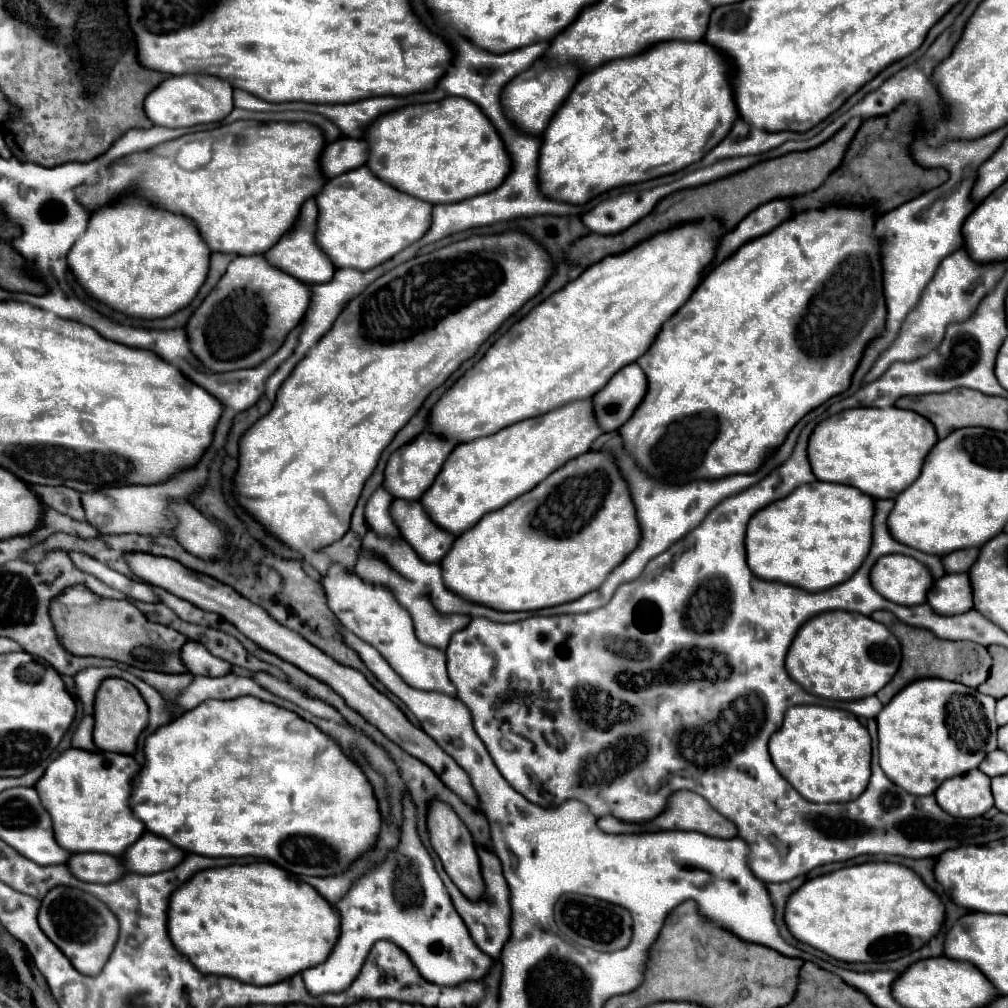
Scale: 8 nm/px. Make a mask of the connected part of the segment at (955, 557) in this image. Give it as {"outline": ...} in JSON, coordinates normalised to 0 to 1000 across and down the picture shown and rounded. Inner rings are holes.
{"outline":[[[958,544],[958,546],[950,546],[937,552],[935,558],[937,558],[938,567],[960,567],[966,556],[970,556],[970,548],[972,544]]]}

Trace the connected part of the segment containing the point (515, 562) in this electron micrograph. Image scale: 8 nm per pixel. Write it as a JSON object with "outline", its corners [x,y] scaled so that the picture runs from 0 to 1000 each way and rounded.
{"outline":[[[581,448],[581,450],[562,458],[558,464],[548,468],[542,476],[538,476],[526,488],[514,492],[512,496],[508,496],[500,504],[482,510],[472,522],[464,524],[460,530],[452,532],[446,548],[442,548],[442,552],[437,556],[437,560],[438,560],[438,575],[440,575],[440,581],[448,589],[456,591],[458,595],[468,597],[468,599],[482,599],[484,603],[490,603],[494,607],[528,607],[528,605],[538,605],[538,603],[546,603],[546,601],[567,597],[567,595],[575,593],[577,589],[583,589],[583,587],[595,583],[595,579],[601,575],[601,571],[631,544],[633,534],[635,534],[635,524],[633,524],[631,508],[629,508],[629,502],[627,502],[627,496],[625,496],[625,488],[623,488],[621,478],[613,470],[613,464],[609,462],[609,454],[605,450],[601,450],[601,448]]]}

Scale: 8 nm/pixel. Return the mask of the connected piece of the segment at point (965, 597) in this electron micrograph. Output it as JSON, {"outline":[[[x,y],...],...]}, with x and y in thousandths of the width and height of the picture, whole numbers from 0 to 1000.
{"outline":[[[937,569],[921,587],[921,599],[935,611],[956,609],[966,603],[960,569]]]}

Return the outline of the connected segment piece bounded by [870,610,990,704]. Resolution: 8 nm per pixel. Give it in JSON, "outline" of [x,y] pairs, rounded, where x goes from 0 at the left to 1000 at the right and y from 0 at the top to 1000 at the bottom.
{"outline":[[[871,605],[863,611],[865,615],[877,619],[893,637],[895,641],[895,659],[893,665],[887,669],[887,673],[883,675],[883,679],[879,679],[879,683],[871,685],[869,692],[875,698],[881,698],[881,694],[893,687],[899,679],[903,679],[905,675],[911,673],[937,673],[937,675],[946,675],[946,677],[954,677],[962,683],[968,683],[970,679],[974,679],[980,673],[980,665],[982,665],[982,649],[976,641],[966,639],[966,637],[942,637],[942,635],[935,635],[931,631],[927,631],[923,625],[917,623],[905,623],[901,619],[895,619],[885,607],[879,605]]]}

